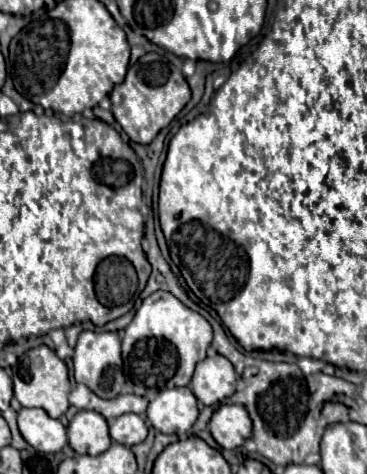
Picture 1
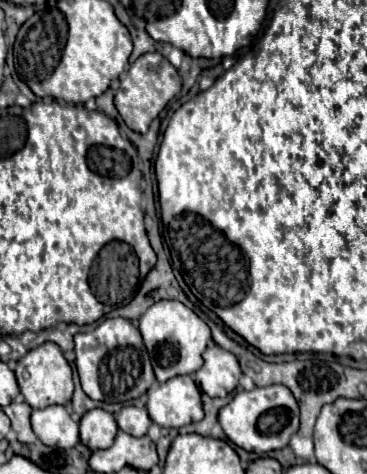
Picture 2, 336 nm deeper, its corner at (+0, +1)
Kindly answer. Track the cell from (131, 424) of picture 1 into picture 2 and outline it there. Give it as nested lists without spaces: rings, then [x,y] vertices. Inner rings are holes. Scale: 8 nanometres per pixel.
[[[124,406],[118,414],[114,414],[116,424],[122,432],[130,436],[144,436],[148,426],[152,424],[146,408],[136,408],[136,406]]]

